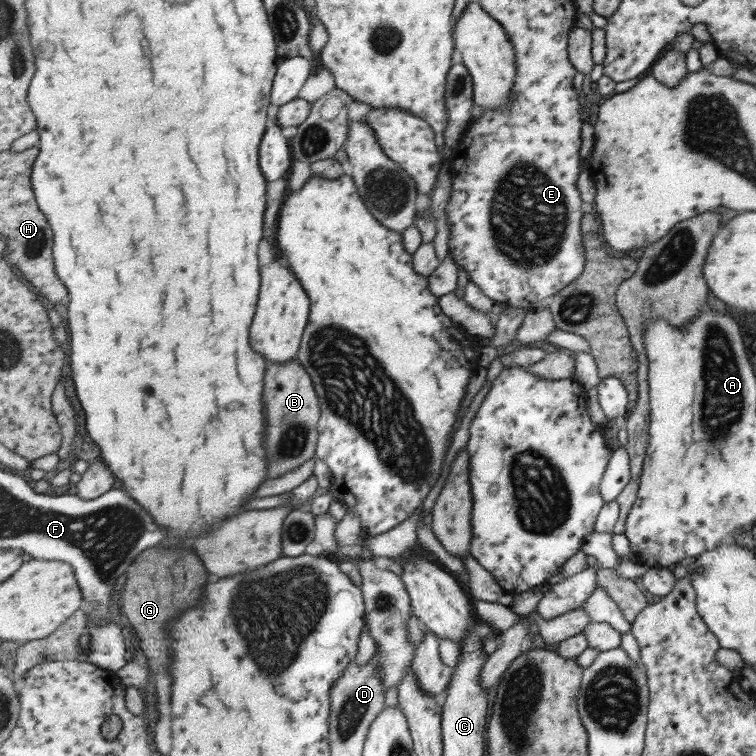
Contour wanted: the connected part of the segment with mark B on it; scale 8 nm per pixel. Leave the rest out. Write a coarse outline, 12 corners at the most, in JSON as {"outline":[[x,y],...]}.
{"outline":[[299,360],[268,363],[269,478],[316,457],[322,416]]}

